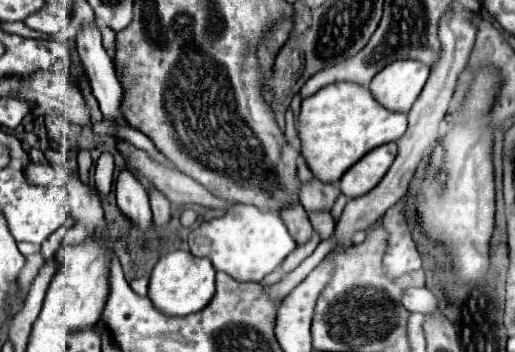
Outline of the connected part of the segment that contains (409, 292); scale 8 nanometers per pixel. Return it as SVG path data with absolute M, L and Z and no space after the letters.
M426 287L422 289L406 289L402 295L402 305L412 311L412 313L434 313L438 309L438 297L428 291Z

